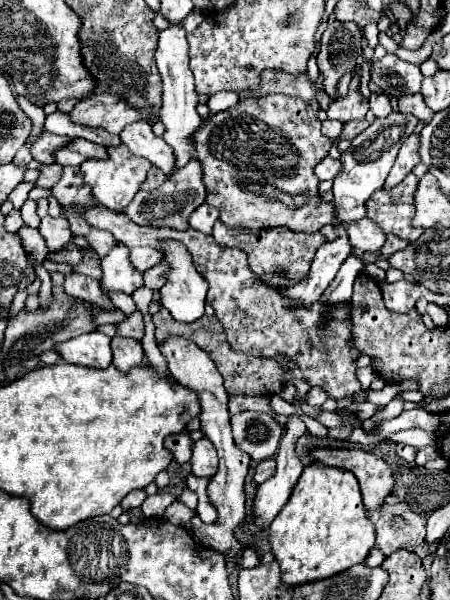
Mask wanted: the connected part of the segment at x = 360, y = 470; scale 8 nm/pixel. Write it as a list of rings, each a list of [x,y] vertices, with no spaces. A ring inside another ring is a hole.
[[[315,450],[315,460],[325,466],[337,466],[349,470],[357,476],[363,502],[367,510],[377,510],[383,506],[385,498],[391,494],[395,486],[393,470],[381,458],[365,450]]]

